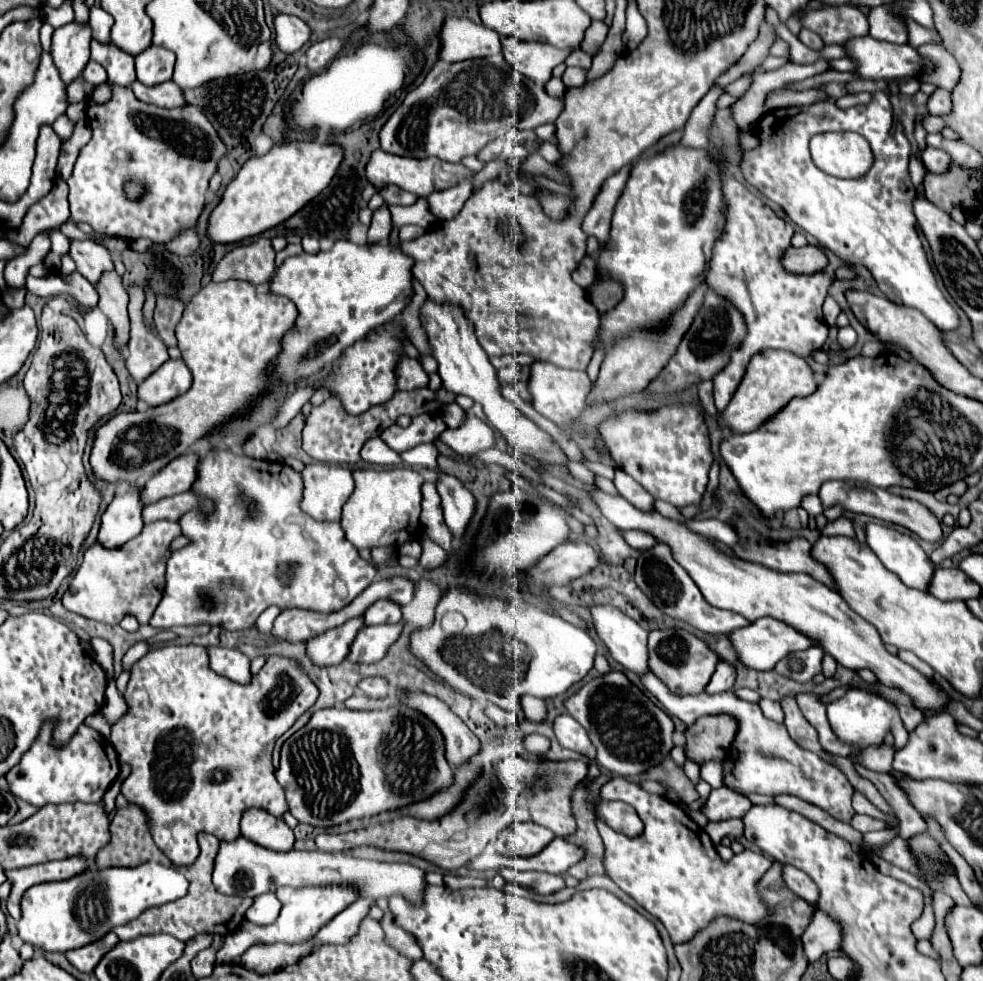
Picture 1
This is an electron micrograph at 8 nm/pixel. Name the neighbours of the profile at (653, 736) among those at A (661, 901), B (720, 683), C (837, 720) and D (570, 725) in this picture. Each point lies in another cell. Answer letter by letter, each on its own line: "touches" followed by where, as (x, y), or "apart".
A: touches (623, 776)
B: apart
C: apart
D: touches (585, 732)

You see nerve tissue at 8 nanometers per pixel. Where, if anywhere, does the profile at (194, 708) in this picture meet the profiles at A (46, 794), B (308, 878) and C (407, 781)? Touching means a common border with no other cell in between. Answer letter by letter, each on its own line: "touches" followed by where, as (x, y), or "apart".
A: touches (115, 750)
B: touches (232, 840)
C: touches (283, 788)

